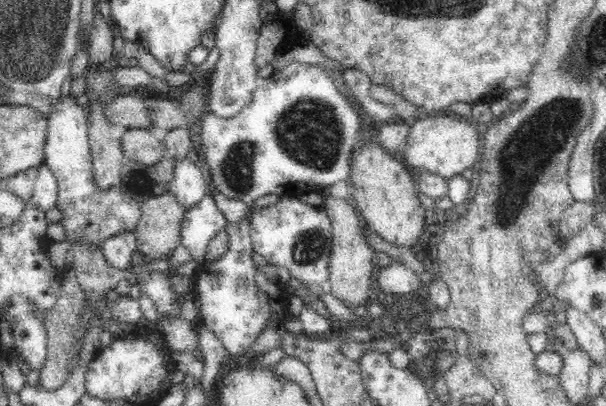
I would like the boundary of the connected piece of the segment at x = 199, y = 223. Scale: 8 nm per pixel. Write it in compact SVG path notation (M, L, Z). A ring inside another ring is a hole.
M207 193L196 205L186 211L182 221L180 243L184 244L192 260L202 263L210 240L227 223L211 193Z

